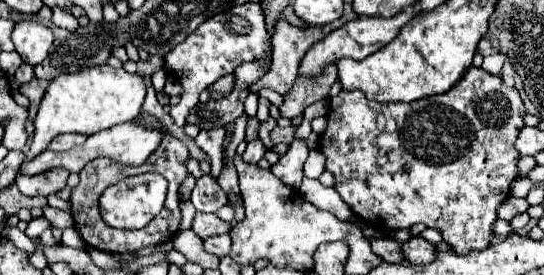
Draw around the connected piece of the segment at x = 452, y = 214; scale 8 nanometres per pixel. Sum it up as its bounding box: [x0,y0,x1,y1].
[320,67,526,255]

